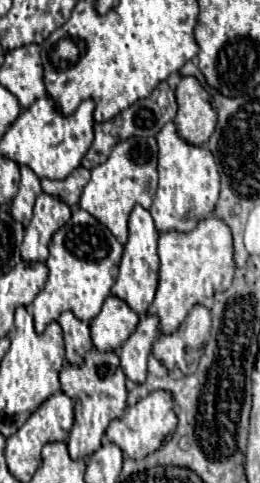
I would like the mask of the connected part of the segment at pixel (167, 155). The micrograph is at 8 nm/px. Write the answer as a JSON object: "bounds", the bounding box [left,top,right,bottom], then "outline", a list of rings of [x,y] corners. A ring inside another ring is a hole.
{"bounds":[150,123,220,233],"outline":[[[166,123],[162,131],[156,135],[156,141],[158,141],[160,183],[150,207],[152,219],[160,233],[172,231],[172,229],[190,231],[196,227],[196,223],[202,217],[208,217],[214,211],[214,205],[218,201],[220,175],[218,175],[214,157],[210,155],[208,147],[186,143],[178,135],[174,123]]]}

